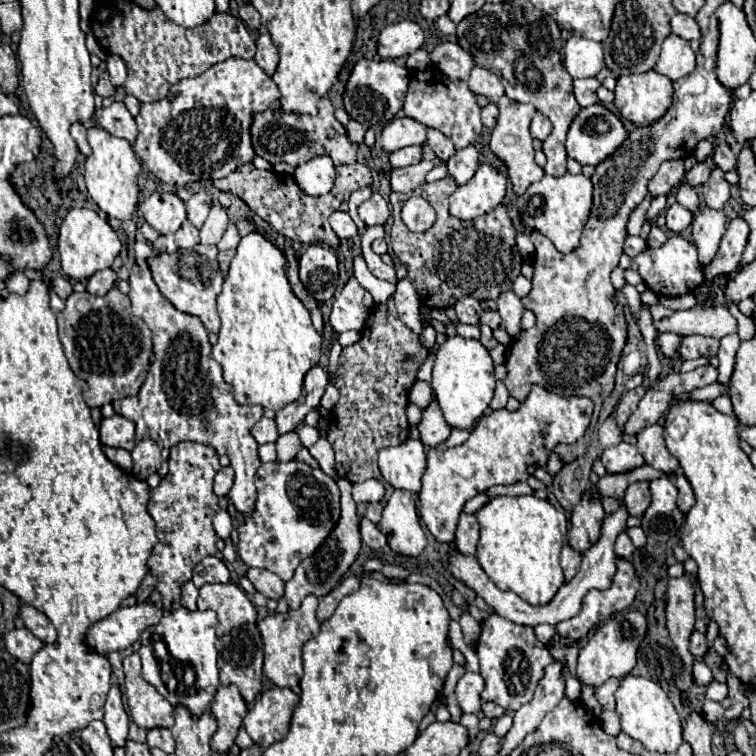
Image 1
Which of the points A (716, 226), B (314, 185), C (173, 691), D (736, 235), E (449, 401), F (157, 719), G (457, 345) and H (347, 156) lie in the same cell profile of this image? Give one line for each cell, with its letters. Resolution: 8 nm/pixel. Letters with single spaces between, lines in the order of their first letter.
A
B
C
D
E G
F
H

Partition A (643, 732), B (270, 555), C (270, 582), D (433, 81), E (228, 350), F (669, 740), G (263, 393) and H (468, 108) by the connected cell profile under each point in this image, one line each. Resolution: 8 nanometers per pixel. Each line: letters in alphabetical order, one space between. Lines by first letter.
A F
B
C
D H
E G

